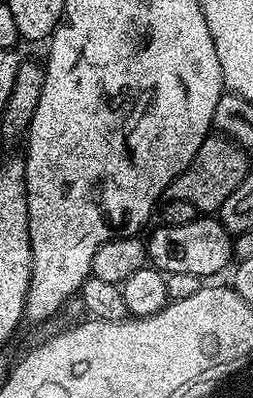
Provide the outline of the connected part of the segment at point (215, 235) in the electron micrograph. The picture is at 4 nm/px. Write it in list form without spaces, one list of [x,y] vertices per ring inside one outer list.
[[[200,215],[195,221],[182,223],[182,227],[161,224],[159,228],[146,237],[148,261],[165,275],[186,271],[186,275],[212,279],[215,278],[212,277],[215,273],[220,273],[227,267],[228,261],[233,260],[233,238],[215,216]]]

